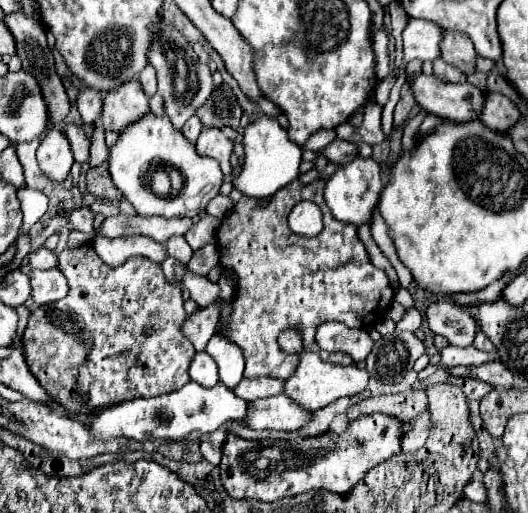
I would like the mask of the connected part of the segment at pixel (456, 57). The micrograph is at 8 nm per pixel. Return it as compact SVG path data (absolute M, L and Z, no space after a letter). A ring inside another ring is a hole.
M442 29L440 51L442 51L442 57L444 57L448 63L460 67L460 69L466 71L466 73L472 73L472 71L474 71L476 51L474 51L474 45L470 43L470 39L466 39L466 35L462 35L462 33L452 33L452 31Z

